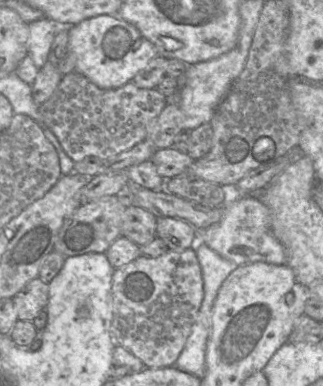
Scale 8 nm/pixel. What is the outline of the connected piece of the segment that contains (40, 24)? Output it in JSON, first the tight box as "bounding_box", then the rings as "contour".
{"bounding_box":[28,18,54,69],"contour":[[[43,18],[29,24],[28,54],[39,69],[48,61],[50,47],[54,40],[54,24],[48,18]]]}

